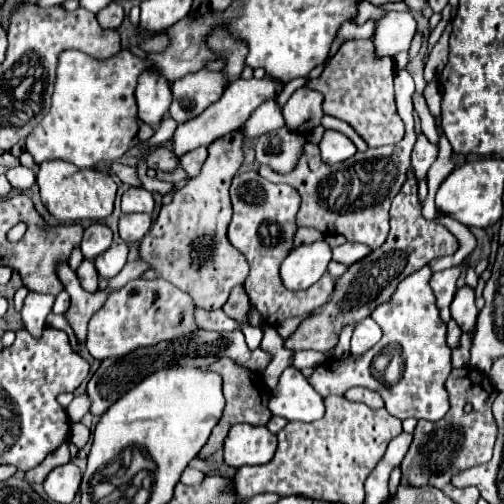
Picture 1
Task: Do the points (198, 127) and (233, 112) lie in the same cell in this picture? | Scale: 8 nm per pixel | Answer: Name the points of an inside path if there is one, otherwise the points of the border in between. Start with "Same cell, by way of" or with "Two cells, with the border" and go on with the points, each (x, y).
Same cell, by way of (216, 125)

